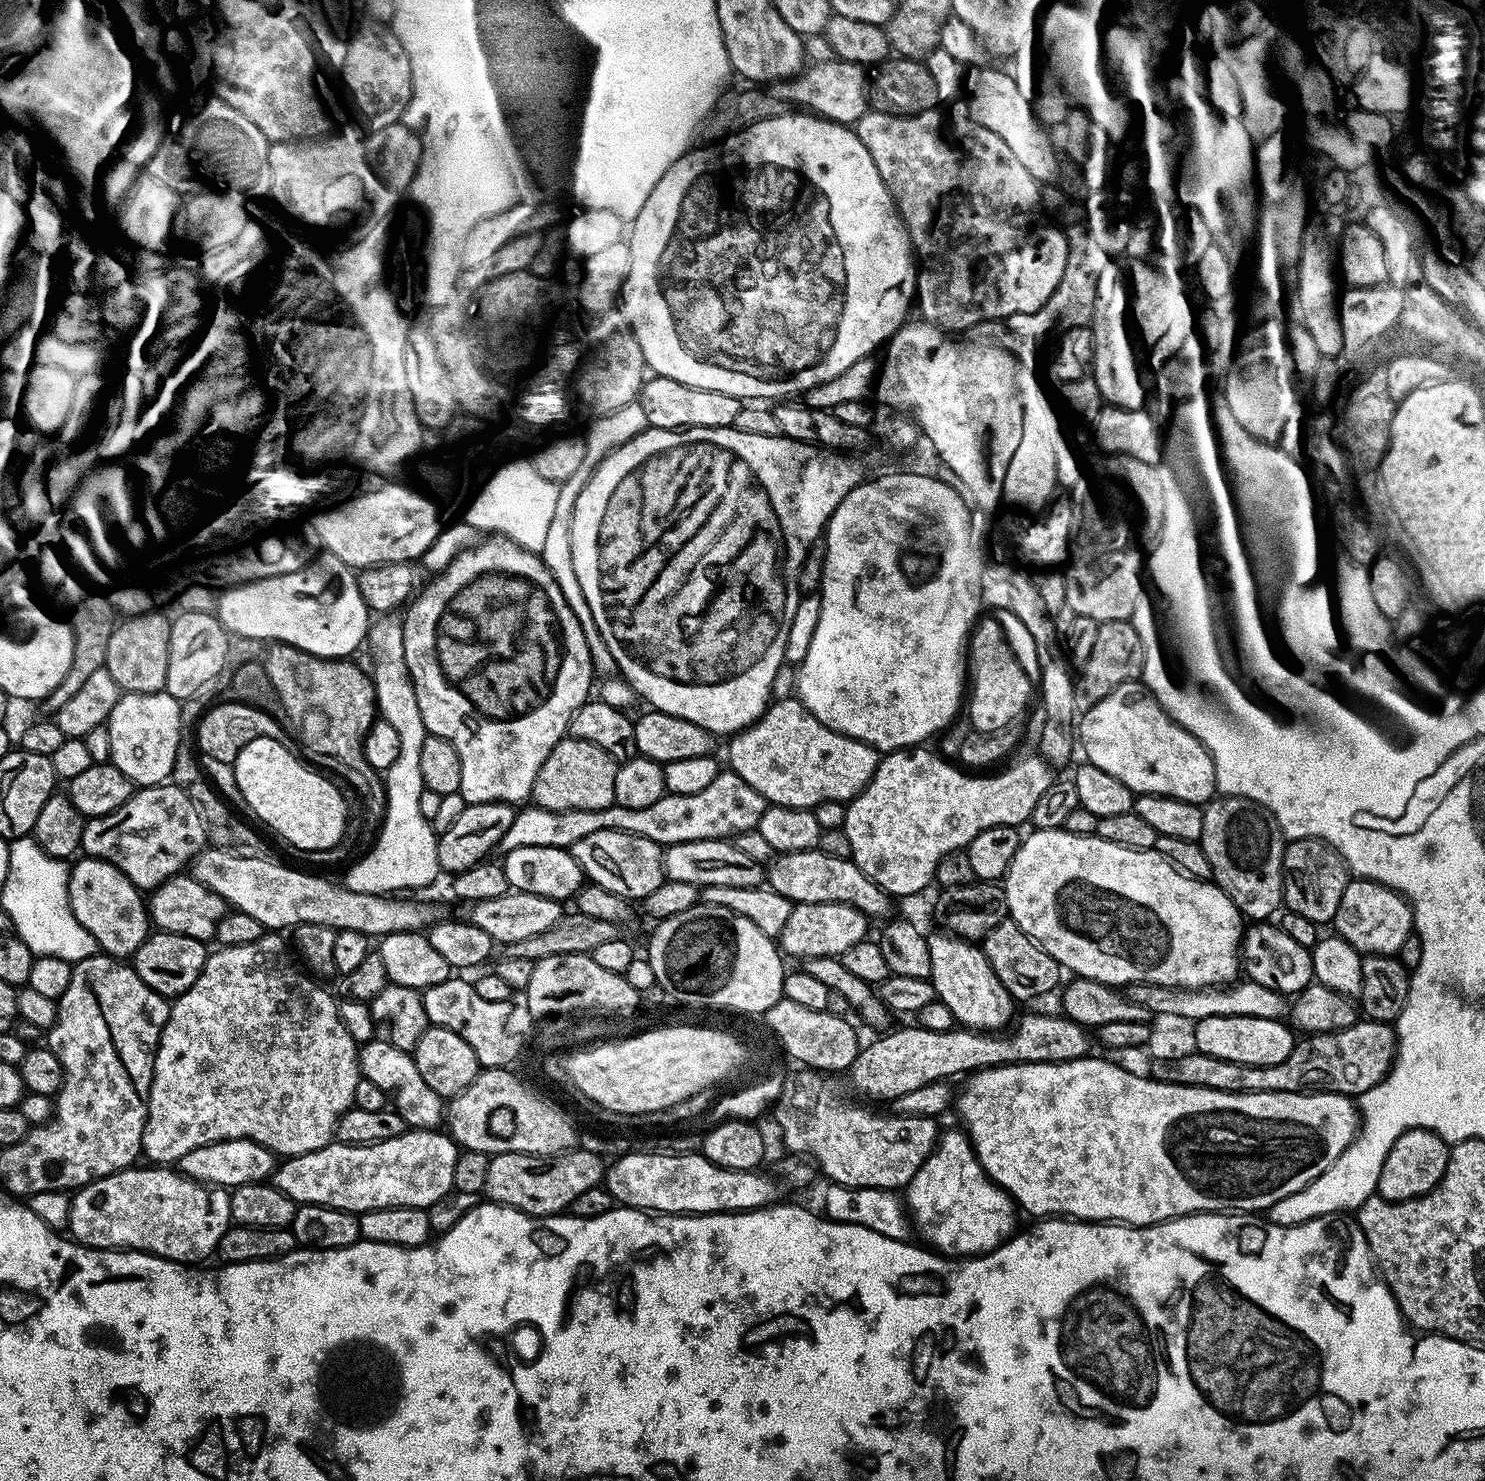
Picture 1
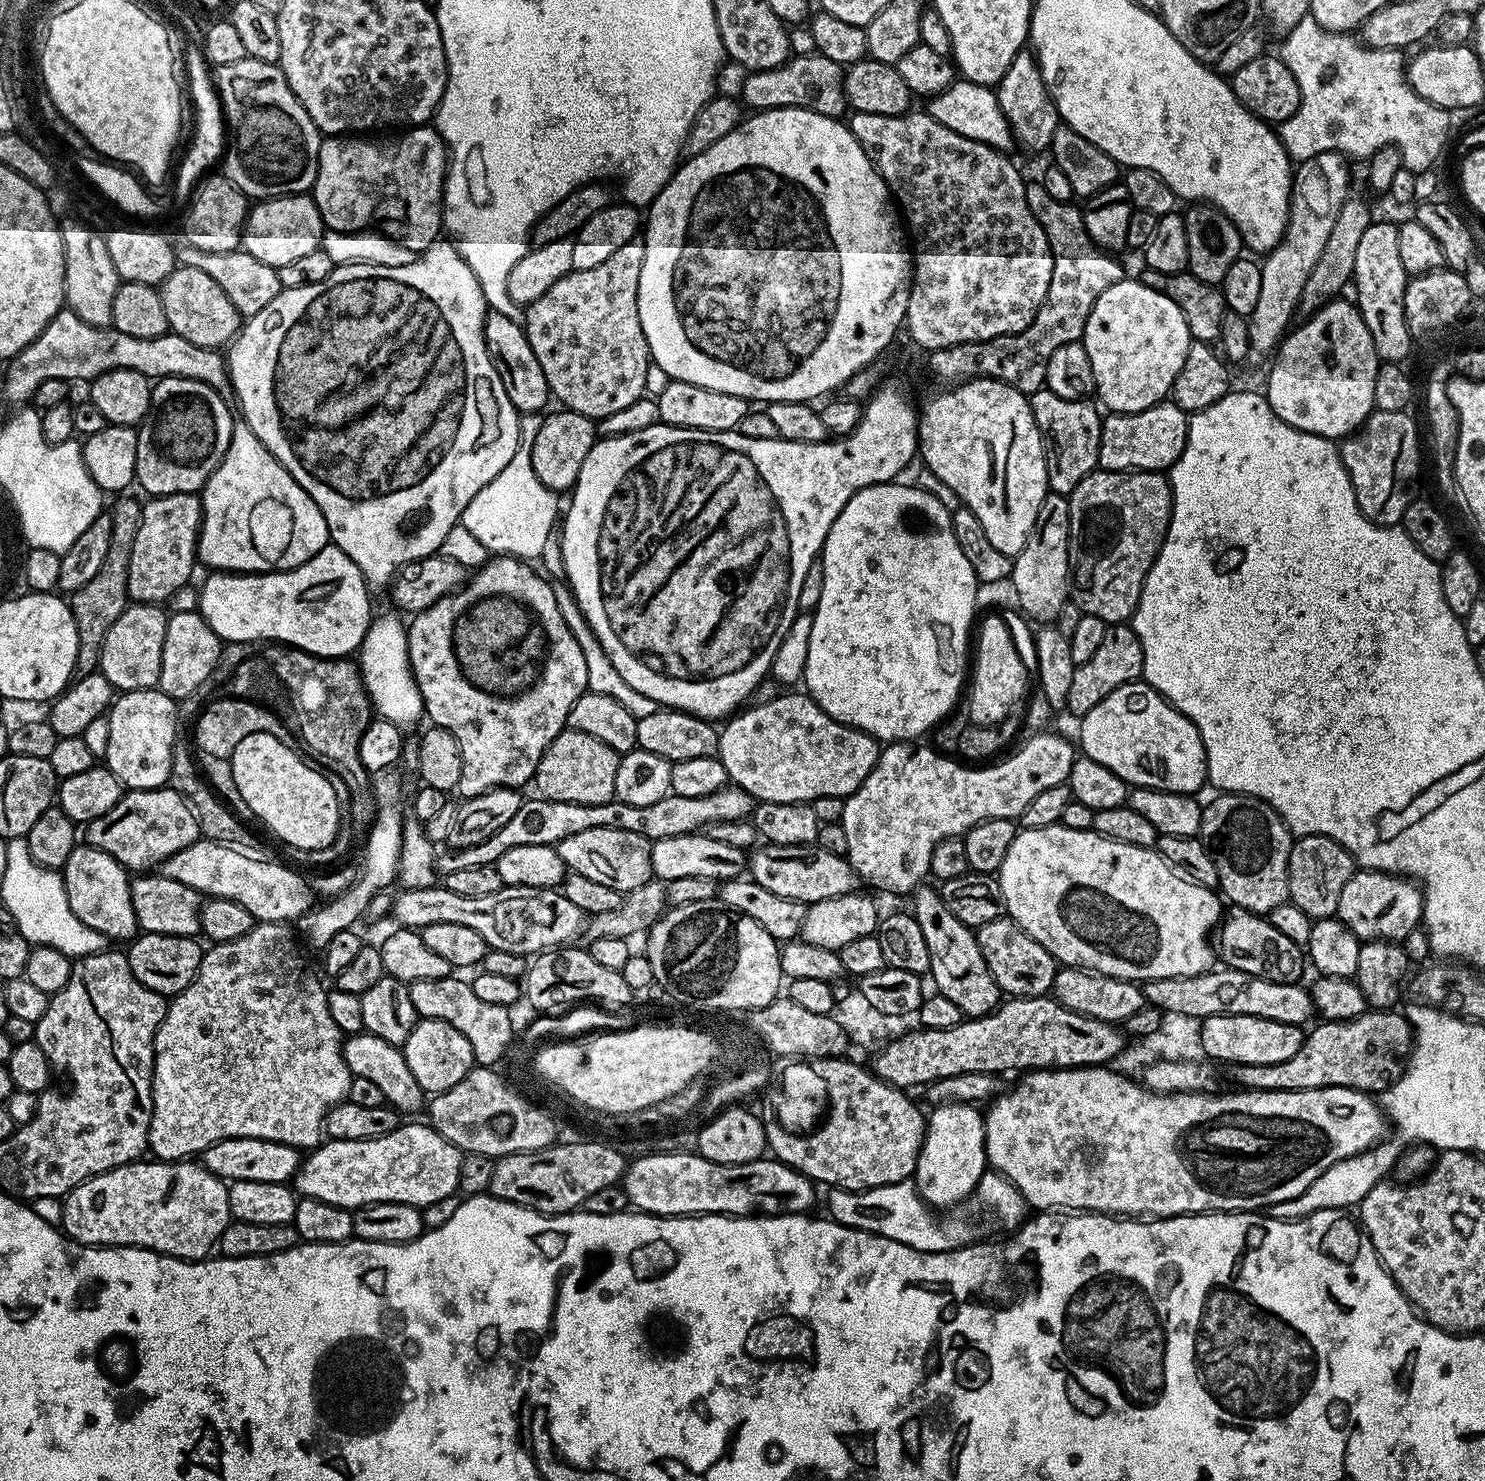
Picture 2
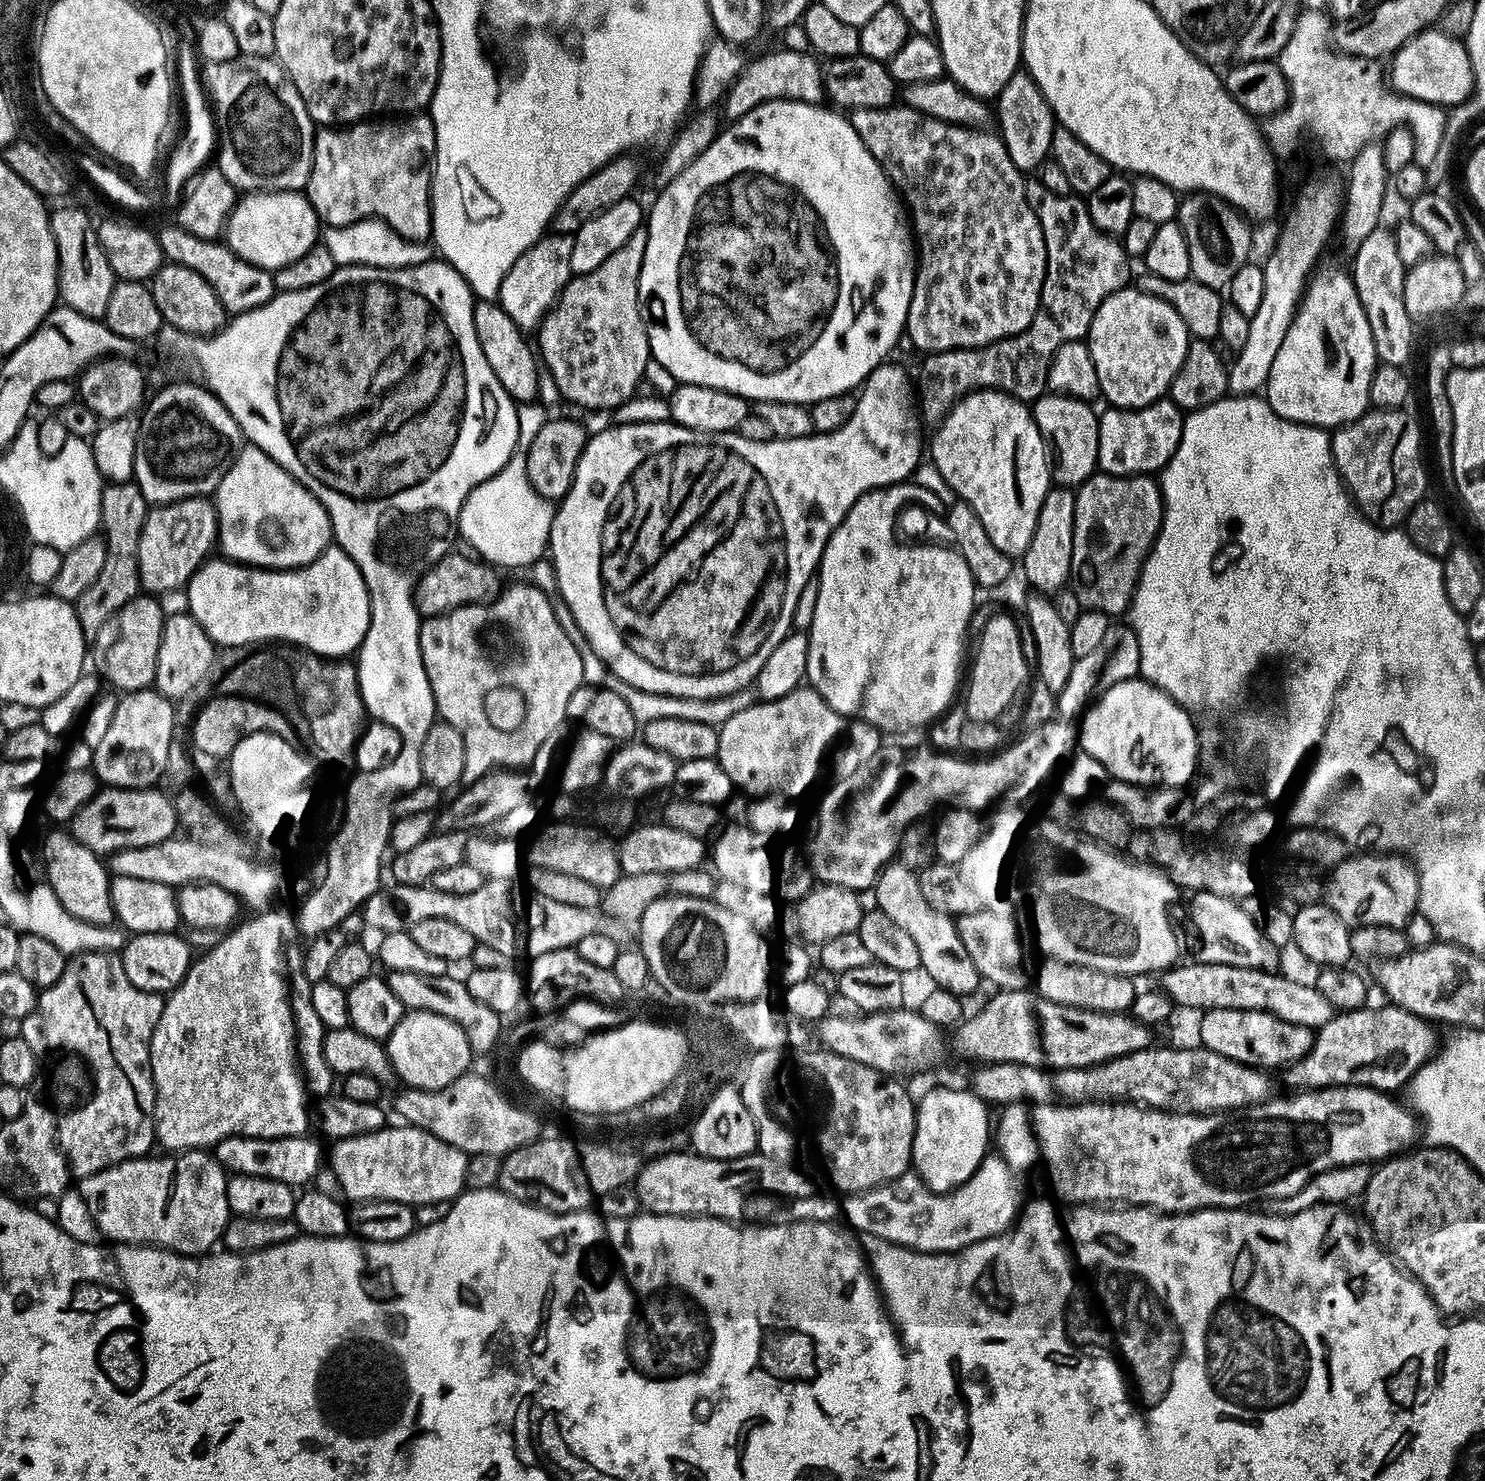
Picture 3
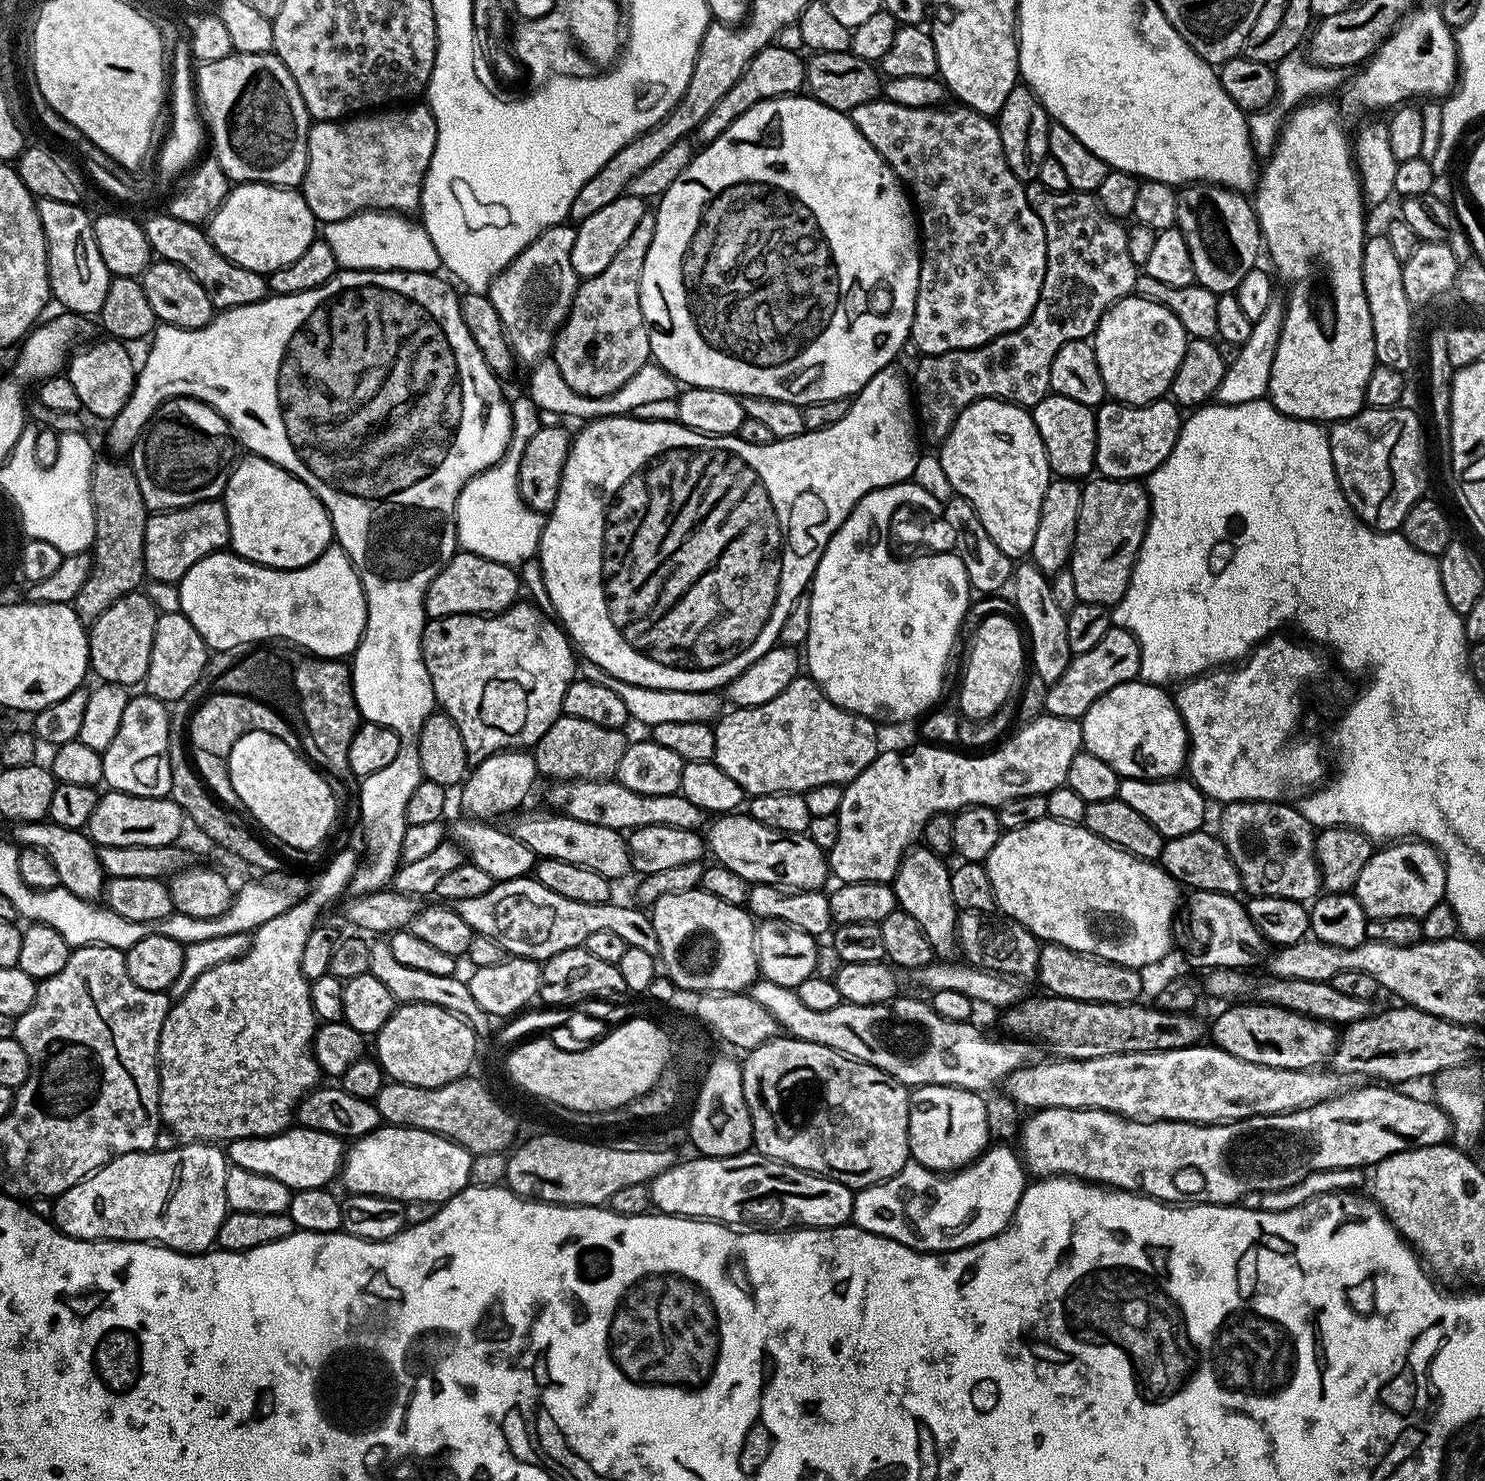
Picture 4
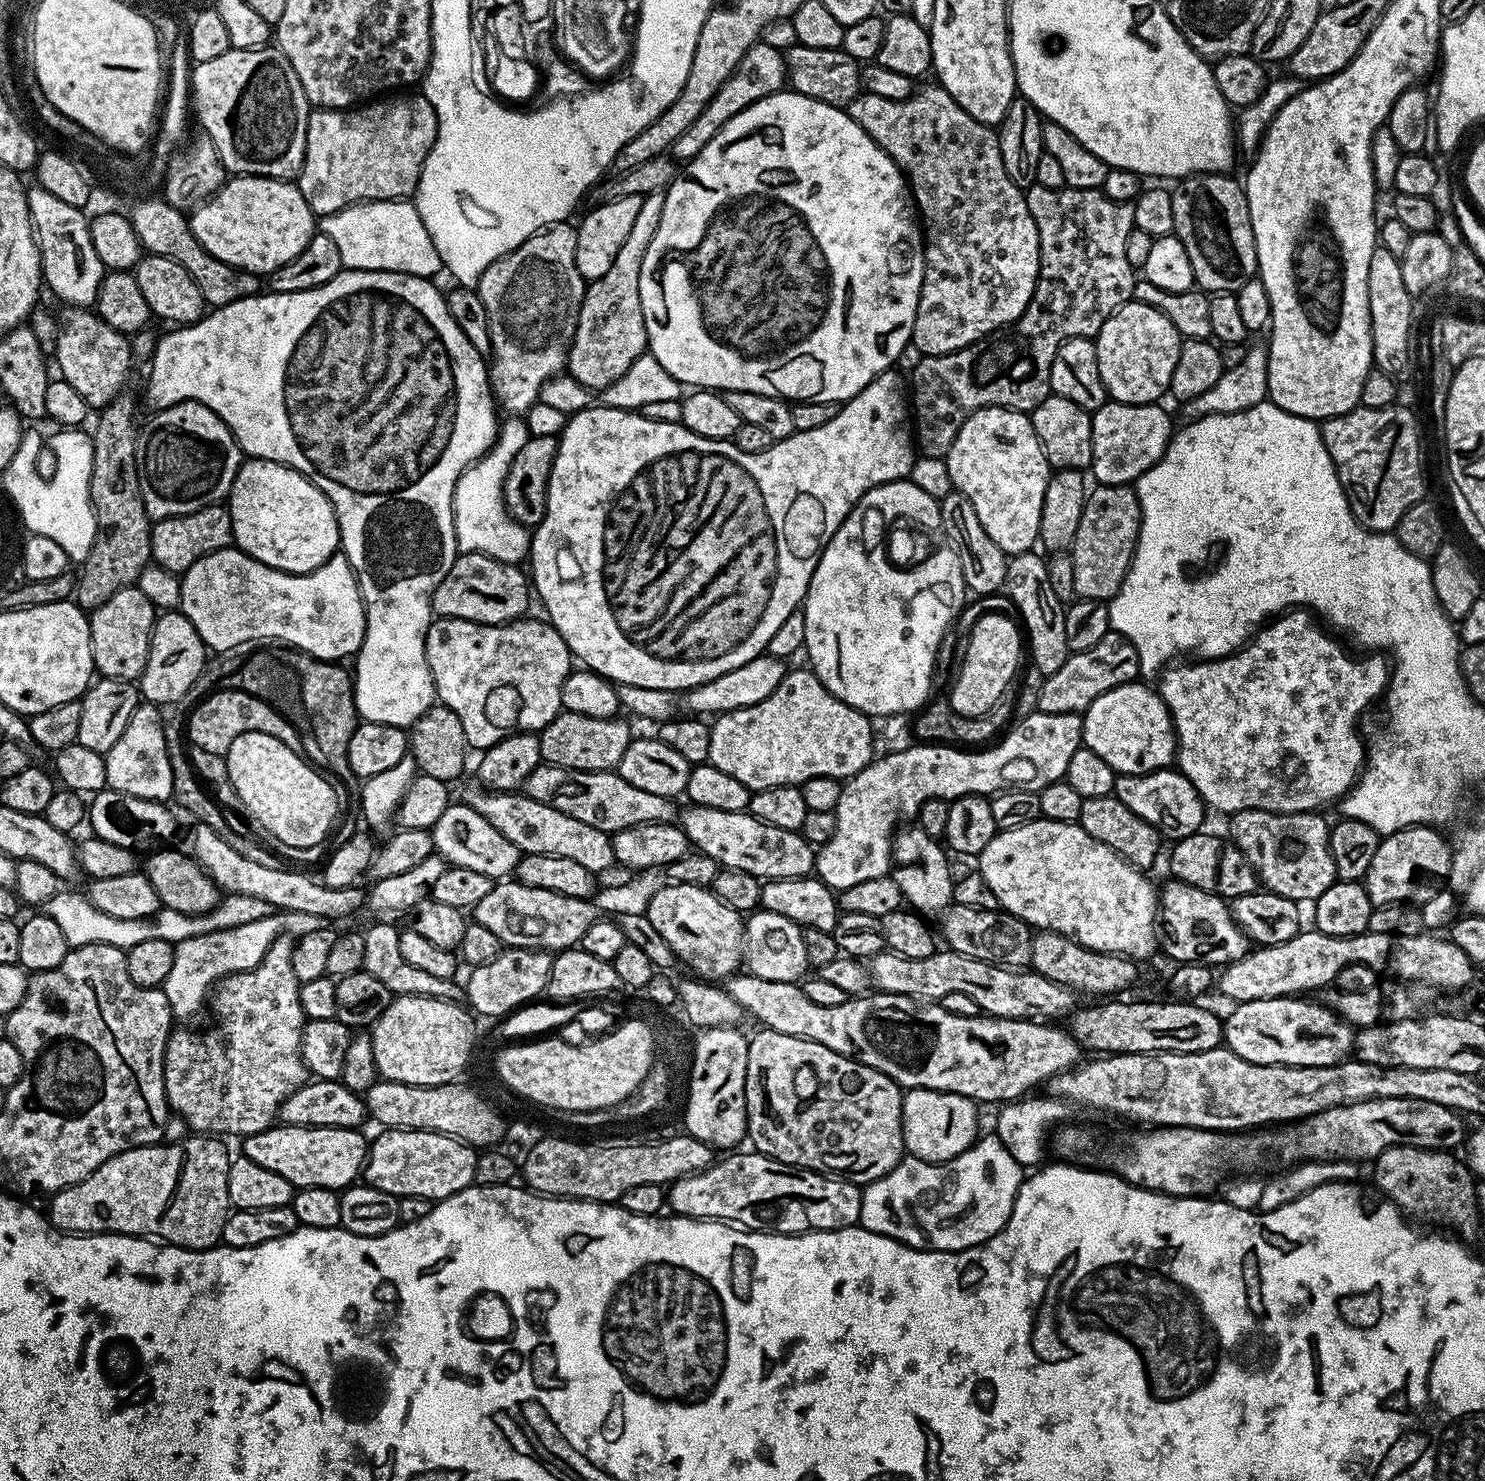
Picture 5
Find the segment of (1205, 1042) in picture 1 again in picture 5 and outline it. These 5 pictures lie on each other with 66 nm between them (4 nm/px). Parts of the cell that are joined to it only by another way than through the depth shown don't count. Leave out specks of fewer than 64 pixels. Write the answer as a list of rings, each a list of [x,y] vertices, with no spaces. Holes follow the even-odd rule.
[[[1295,994],[1240,1002],[1234,1014],[1222,1020],[1223,1043],[1238,1054],[1238,1058],[1246,1058],[1246,1062],[1255,1064],[1330,1066],[1340,1063],[1353,1051],[1354,1029],[1322,1002],[1315,1004],[1308,999],[1312,998]]]

